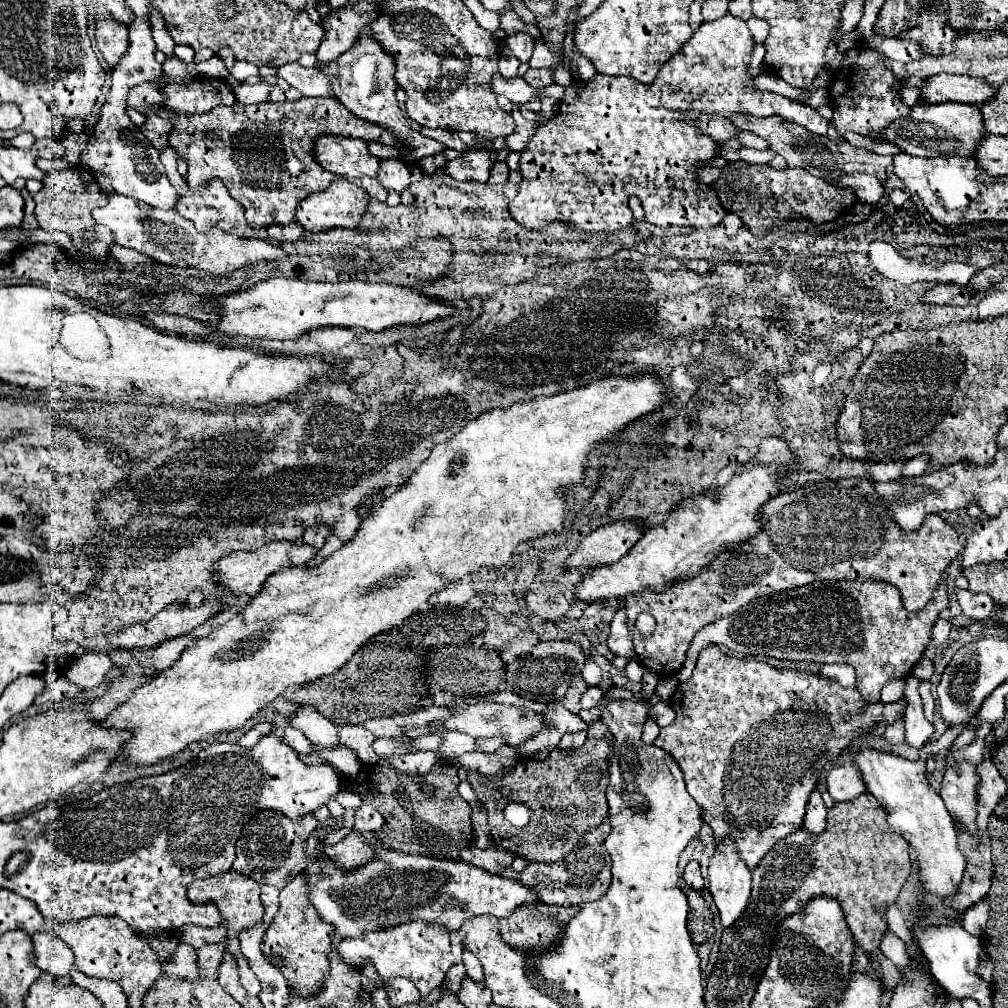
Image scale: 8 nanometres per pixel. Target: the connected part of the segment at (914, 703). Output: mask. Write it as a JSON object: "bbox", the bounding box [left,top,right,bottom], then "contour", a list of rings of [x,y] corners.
{"bbox":[905,677,933,747],"contour":[[[909,677],[907,679],[907,687],[905,687],[905,699],[907,699],[907,709],[905,709],[905,739],[911,747],[923,747],[927,743],[927,739],[933,735],[933,723],[925,719],[923,715],[923,701],[917,693],[919,687],[919,679]]]}

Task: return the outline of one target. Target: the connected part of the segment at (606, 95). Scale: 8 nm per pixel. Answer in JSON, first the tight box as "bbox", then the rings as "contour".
{"bbox":[509,13,829,233],"contour":[[[727,13],[713,23],[701,23],[689,43],[685,43],[685,47],[661,67],[651,85],[641,85],[631,77],[611,77],[601,73],[595,73],[589,81],[573,77],[573,83],[565,89],[565,95],[559,101],[557,117],[549,123],[543,123],[537,129],[537,135],[529,141],[529,147],[521,153],[519,171],[523,181],[519,183],[517,197],[509,203],[511,217],[529,231],[541,231],[551,221],[563,221],[589,233],[613,233],[629,225],[627,199],[637,195],[645,209],[647,223],[653,223],[661,229],[709,229],[719,225],[725,217],[725,209],[721,207],[713,187],[699,181],[699,165],[711,163],[717,157],[717,143],[695,127],[695,121],[701,113],[721,115],[727,119],[731,119],[735,113],[751,117],[781,115],[783,119],[791,119],[817,135],[827,135],[829,127],[829,121],[809,105],[799,105],[797,101],[777,93],[749,89],[745,83],[753,81],[753,77],[747,73],[751,51],[753,37],[747,29],[747,23]]]}

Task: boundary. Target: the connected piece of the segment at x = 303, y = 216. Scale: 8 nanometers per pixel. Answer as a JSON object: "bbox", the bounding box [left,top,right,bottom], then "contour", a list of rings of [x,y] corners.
{"bbox":[297,177,369,231],"contour":[[[335,177],[335,181],[321,193],[309,195],[309,199],[303,199],[297,207],[297,223],[301,223],[301,227],[305,231],[329,231],[335,227],[345,227],[345,229],[359,229],[361,217],[367,211],[367,203],[369,203],[369,195],[357,187],[355,183],[351,183],[345,177]]]}

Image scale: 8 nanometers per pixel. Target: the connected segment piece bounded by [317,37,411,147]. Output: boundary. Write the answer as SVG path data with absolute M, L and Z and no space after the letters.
M373 37L359 39L359 43L353 45L349 51L345 51L343 55L339 55L335 61L327 65L317 65L317 69L331 79L335 97L353 115L357 115L363 121L389 129L397 139L397 145L401 147L411 145L411 127L403 111L397 107L397 99L395 99L395 89L397 89L397 81L393 77L395 61L389 53L383 51L383 47Z

